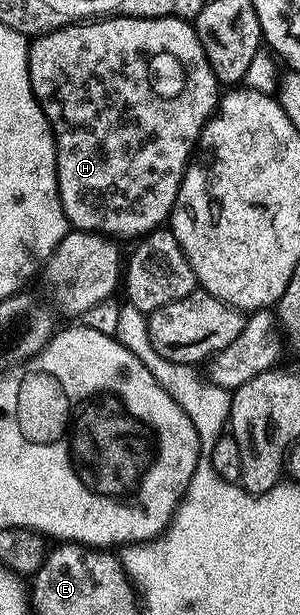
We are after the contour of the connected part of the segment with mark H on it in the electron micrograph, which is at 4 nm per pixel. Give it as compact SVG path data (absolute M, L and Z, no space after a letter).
M107 16L105 19L90 19L85 23L66 23L50 33L35 36L29 42L30 86L34 97L42 105L44 115L54 130L54 143L58 147L58 194L66 212L67 222L75 230L109 235L114 239L122 237L141 238L159 228L174 210L178 188L186 166L195 156L202 128L214 115L220 100L220 82L214 78L212 67L204 55L204 47L189 20L181 17L120 17Z

